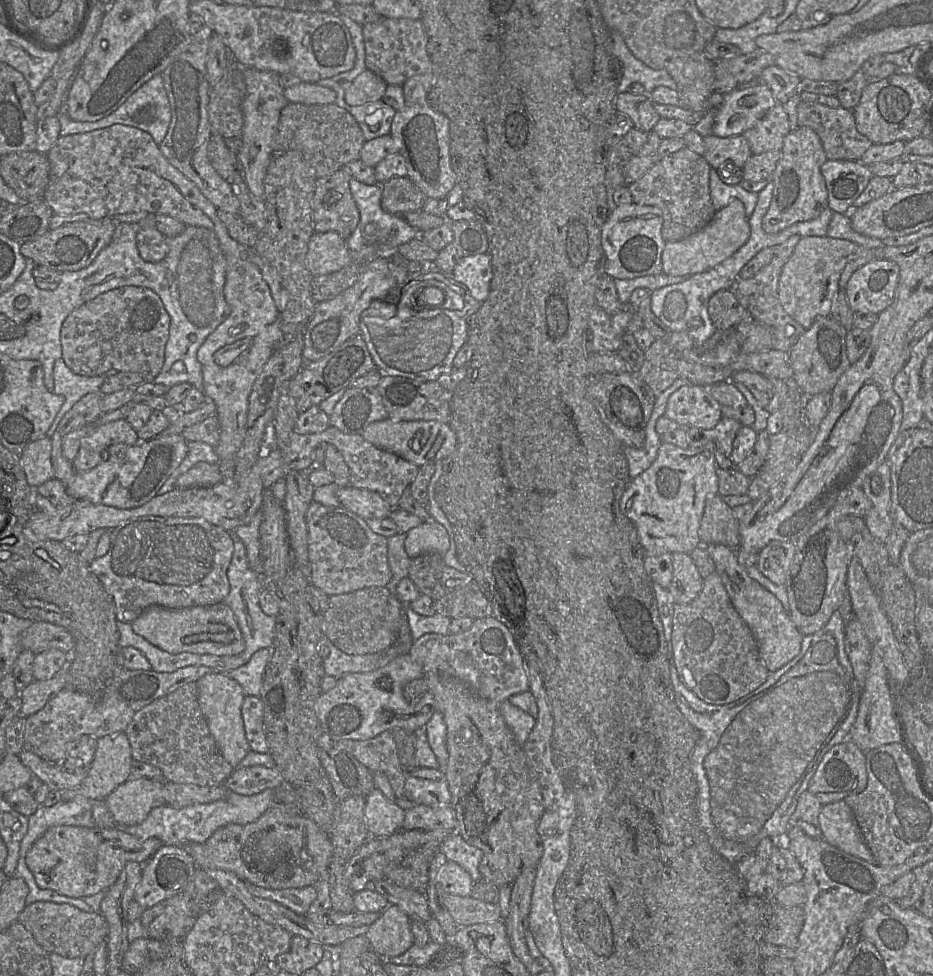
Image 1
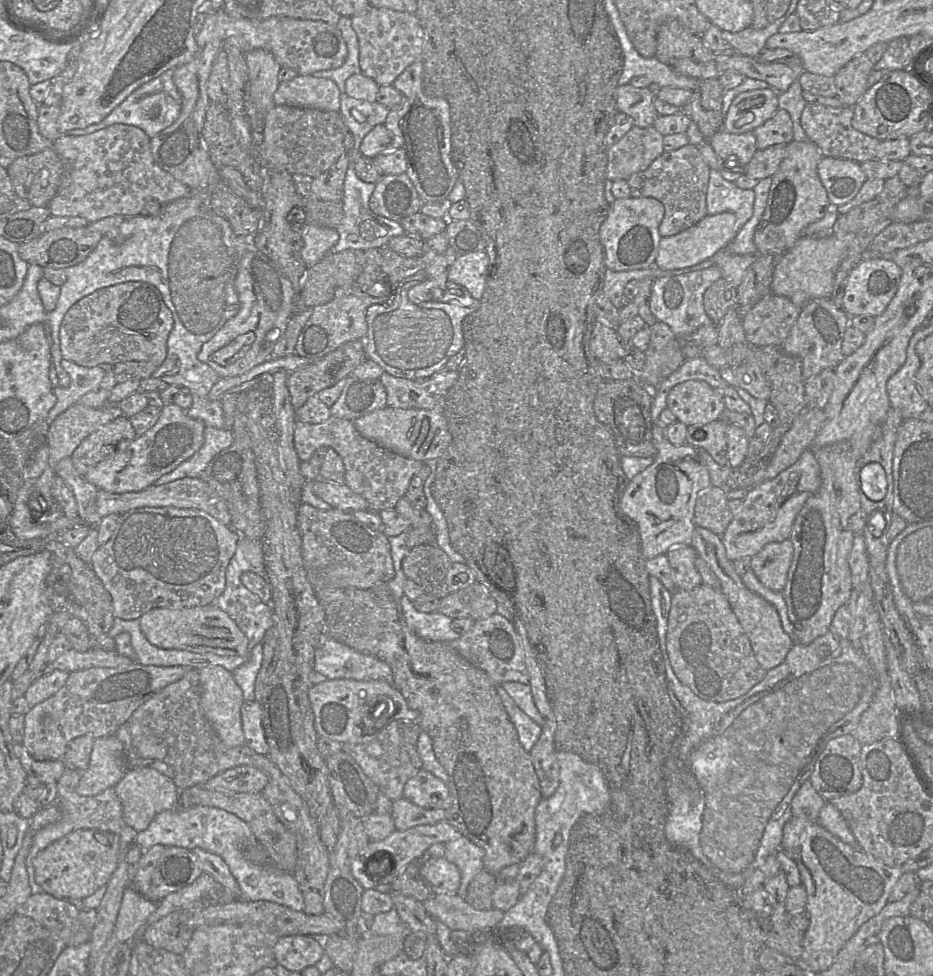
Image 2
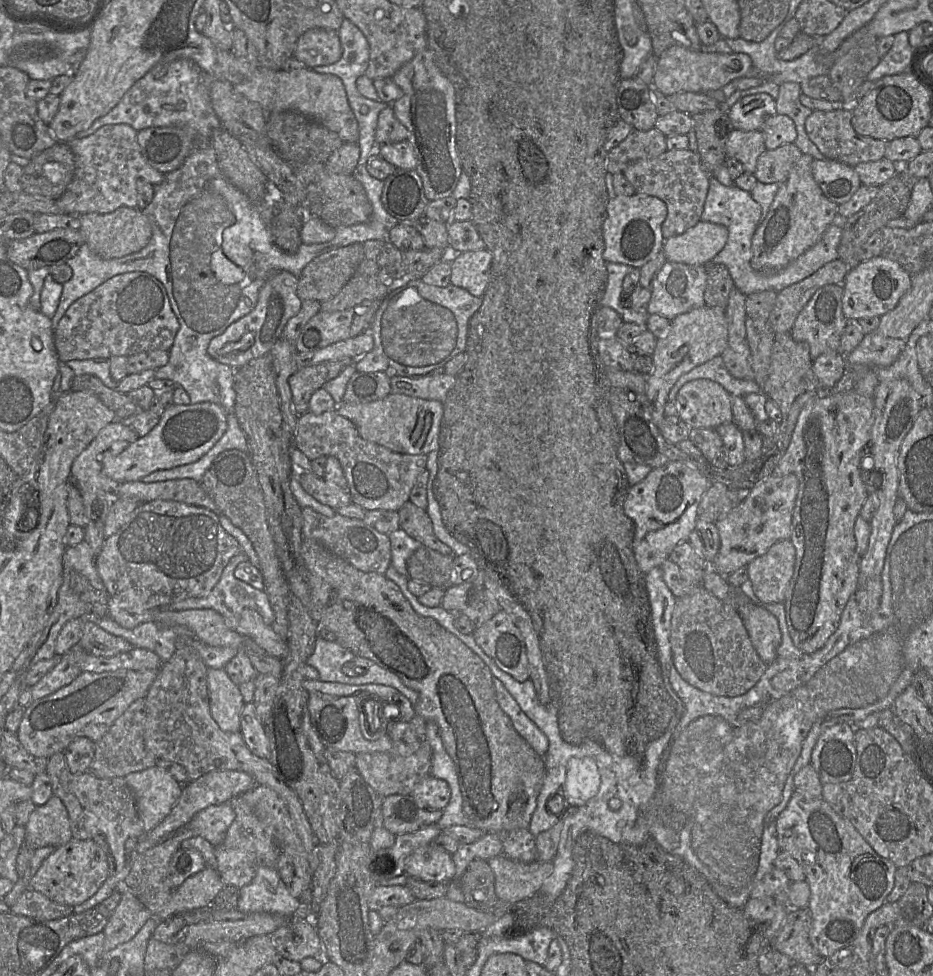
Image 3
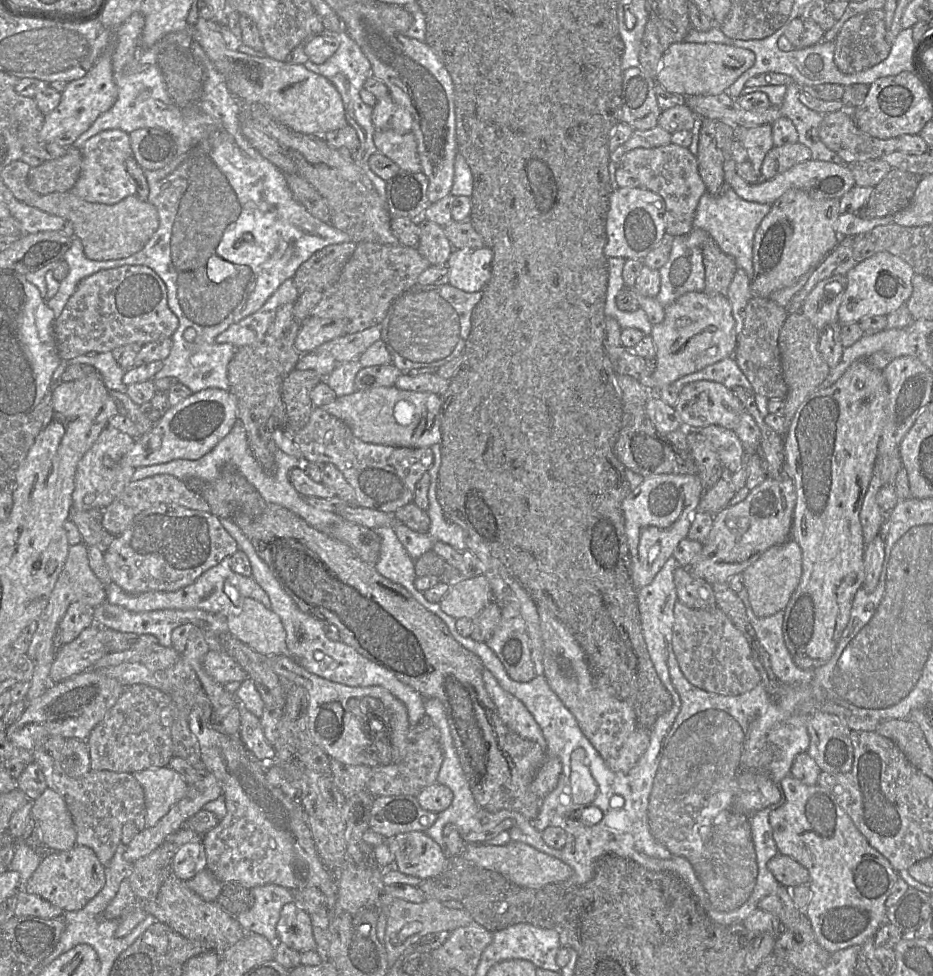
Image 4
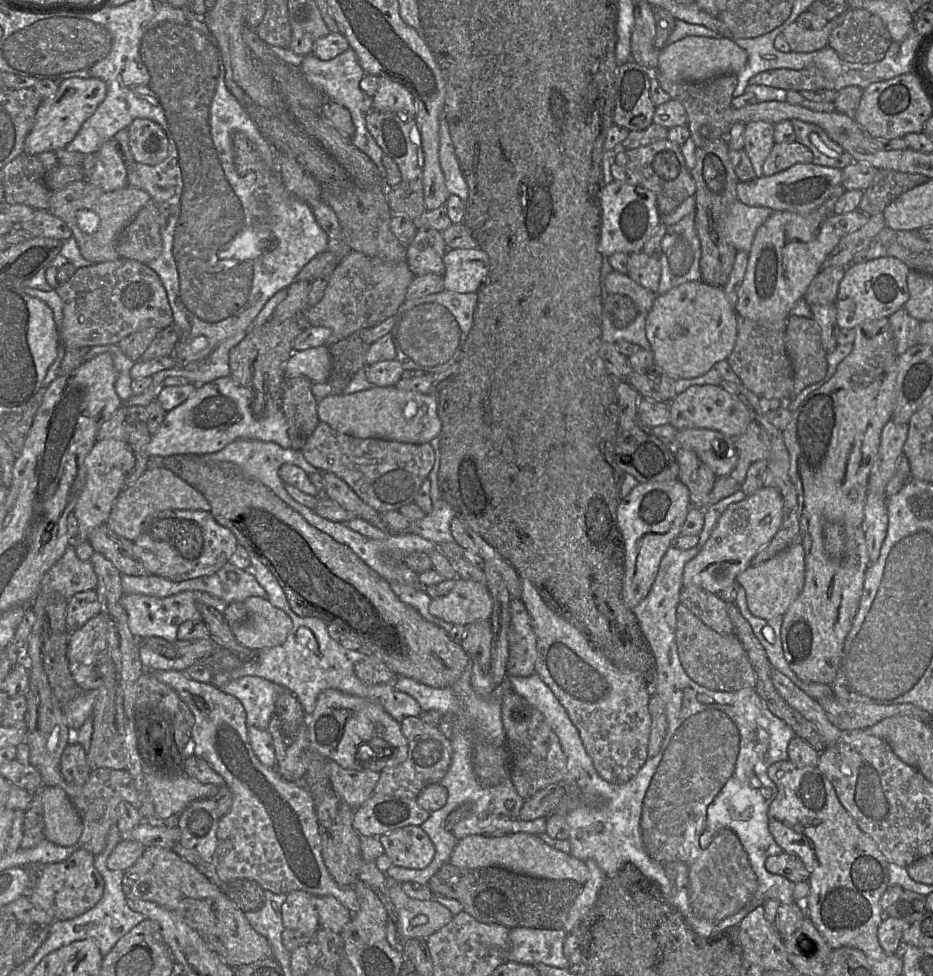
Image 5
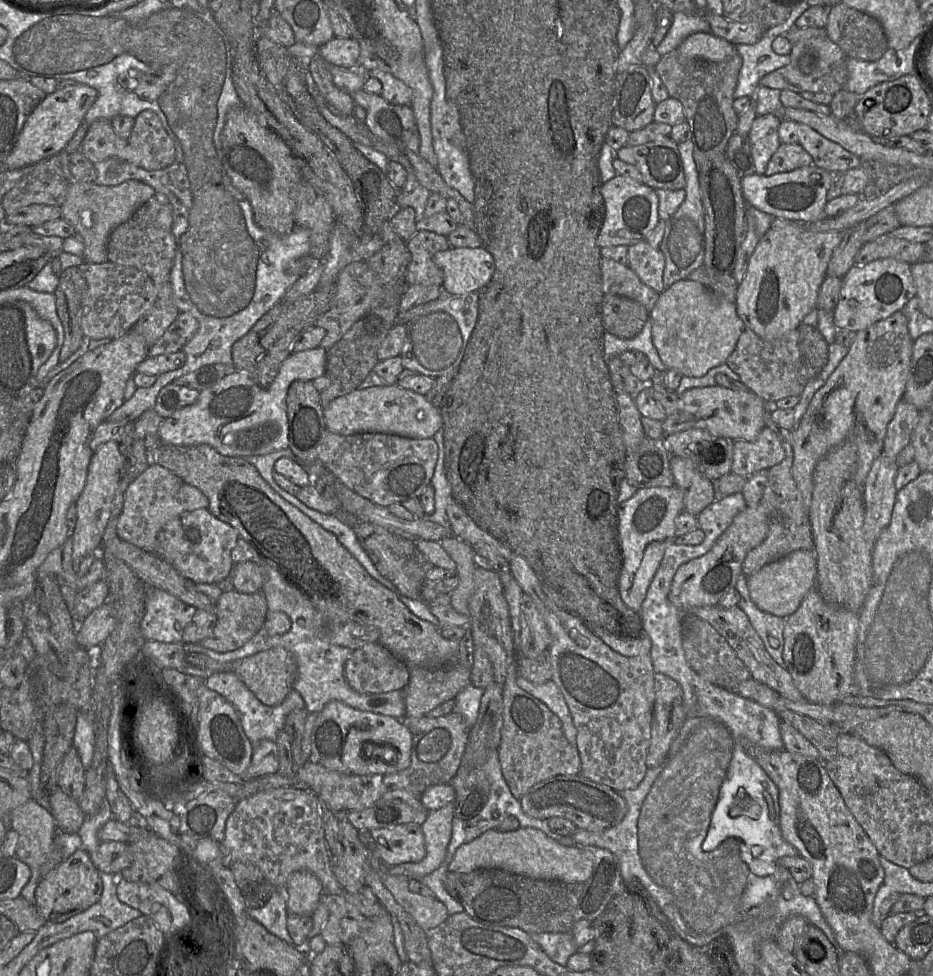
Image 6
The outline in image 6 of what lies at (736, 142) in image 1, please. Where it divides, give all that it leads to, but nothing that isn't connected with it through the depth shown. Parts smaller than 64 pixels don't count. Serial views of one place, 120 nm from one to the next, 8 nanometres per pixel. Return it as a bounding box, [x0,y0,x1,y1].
[748,114,782,174]

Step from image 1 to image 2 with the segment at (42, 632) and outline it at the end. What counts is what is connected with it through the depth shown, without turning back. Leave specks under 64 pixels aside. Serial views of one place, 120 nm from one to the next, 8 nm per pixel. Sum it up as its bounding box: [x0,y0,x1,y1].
[59,617,116,652]

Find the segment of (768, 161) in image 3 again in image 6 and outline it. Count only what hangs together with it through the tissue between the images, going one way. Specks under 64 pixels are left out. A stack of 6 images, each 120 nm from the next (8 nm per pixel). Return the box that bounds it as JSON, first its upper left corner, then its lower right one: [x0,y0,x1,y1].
[764,143,812,176]

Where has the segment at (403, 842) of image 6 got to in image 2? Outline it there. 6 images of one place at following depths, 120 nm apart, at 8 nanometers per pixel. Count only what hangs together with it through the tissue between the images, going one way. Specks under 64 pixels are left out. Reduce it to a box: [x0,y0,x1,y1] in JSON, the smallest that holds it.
[419,857,461,894]

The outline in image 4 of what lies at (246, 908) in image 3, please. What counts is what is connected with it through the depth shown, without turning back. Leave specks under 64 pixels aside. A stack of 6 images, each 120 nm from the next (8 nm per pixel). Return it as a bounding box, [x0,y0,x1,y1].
[236,884,294,948]

